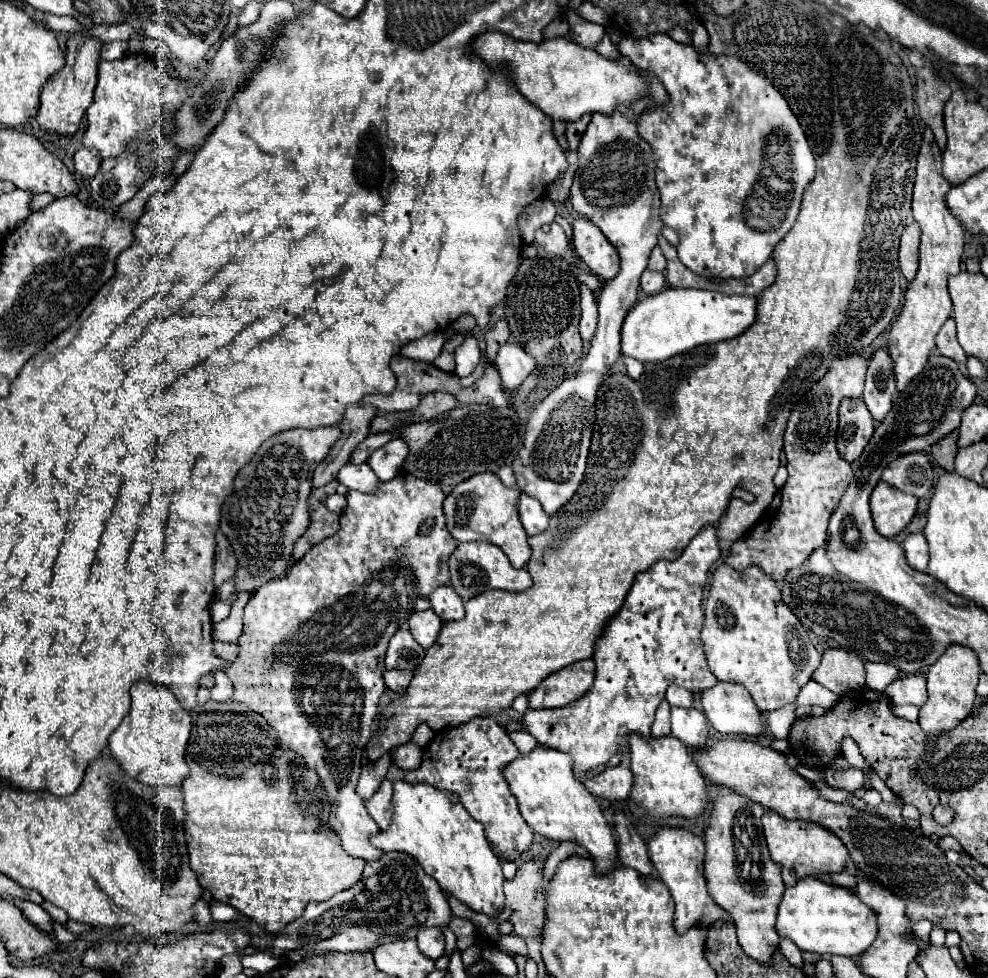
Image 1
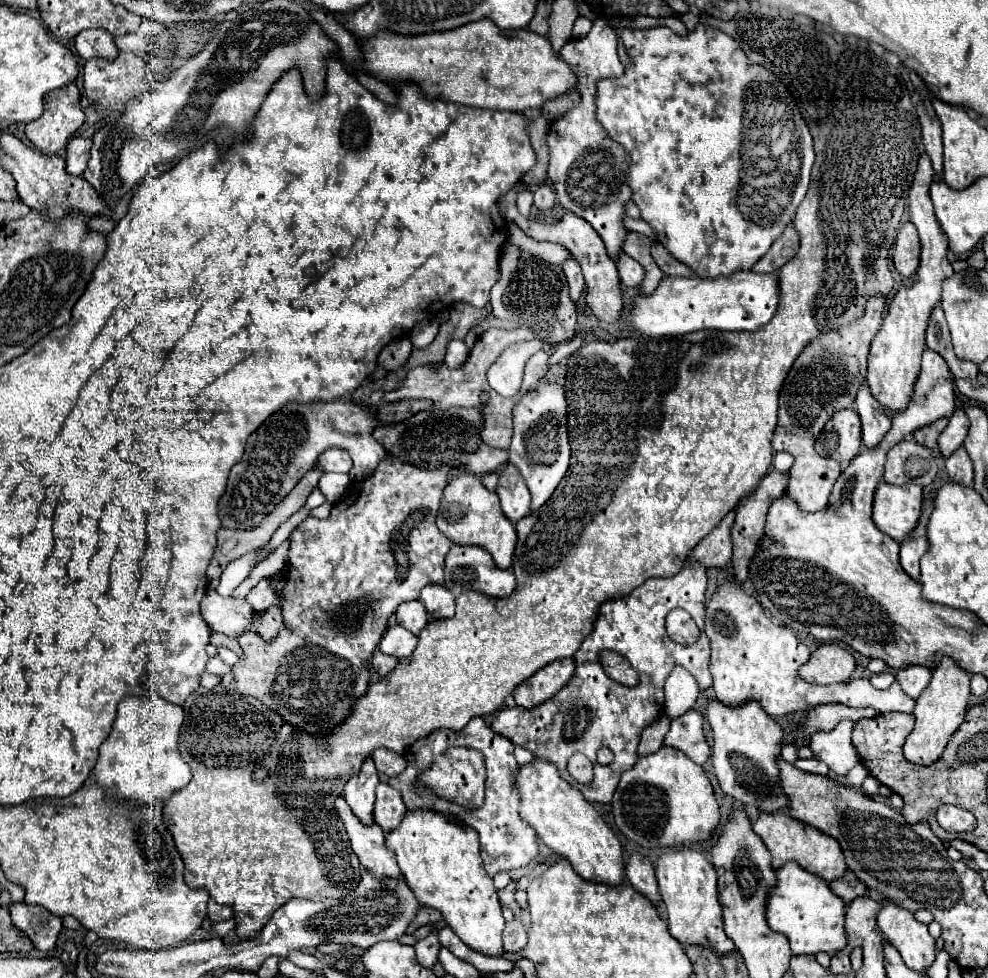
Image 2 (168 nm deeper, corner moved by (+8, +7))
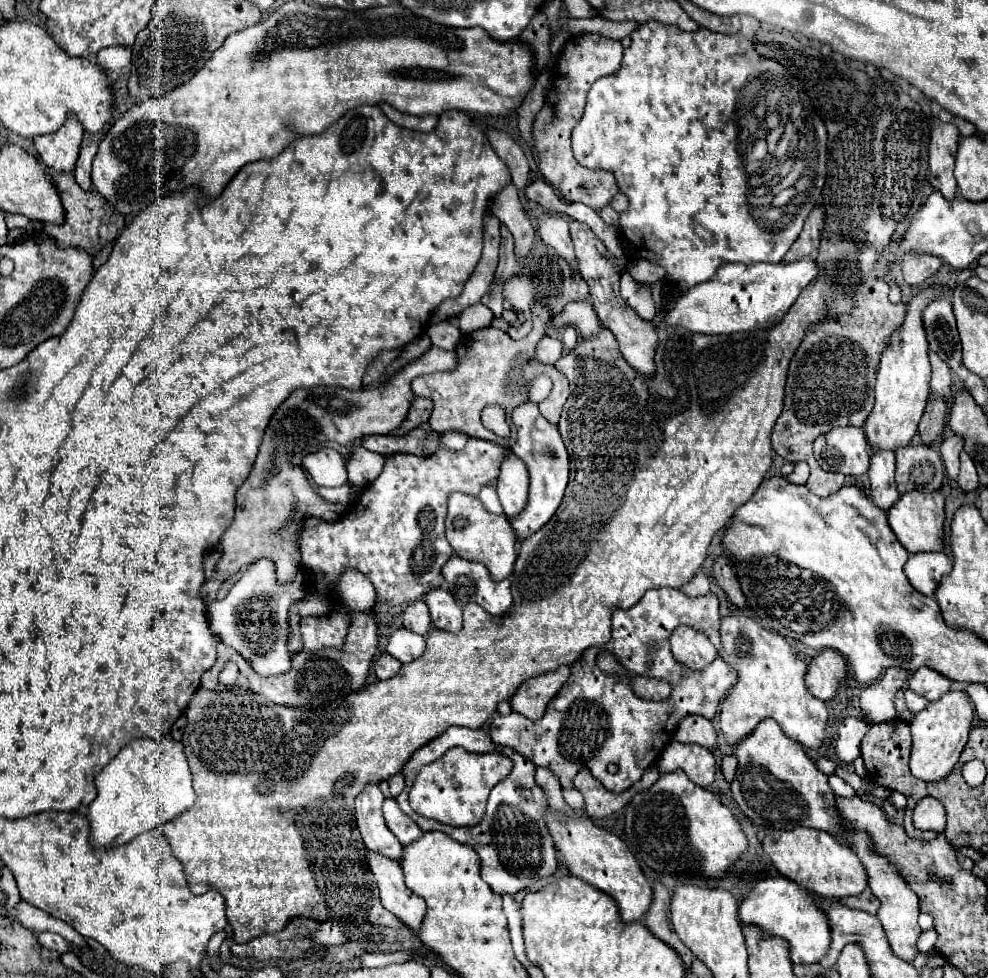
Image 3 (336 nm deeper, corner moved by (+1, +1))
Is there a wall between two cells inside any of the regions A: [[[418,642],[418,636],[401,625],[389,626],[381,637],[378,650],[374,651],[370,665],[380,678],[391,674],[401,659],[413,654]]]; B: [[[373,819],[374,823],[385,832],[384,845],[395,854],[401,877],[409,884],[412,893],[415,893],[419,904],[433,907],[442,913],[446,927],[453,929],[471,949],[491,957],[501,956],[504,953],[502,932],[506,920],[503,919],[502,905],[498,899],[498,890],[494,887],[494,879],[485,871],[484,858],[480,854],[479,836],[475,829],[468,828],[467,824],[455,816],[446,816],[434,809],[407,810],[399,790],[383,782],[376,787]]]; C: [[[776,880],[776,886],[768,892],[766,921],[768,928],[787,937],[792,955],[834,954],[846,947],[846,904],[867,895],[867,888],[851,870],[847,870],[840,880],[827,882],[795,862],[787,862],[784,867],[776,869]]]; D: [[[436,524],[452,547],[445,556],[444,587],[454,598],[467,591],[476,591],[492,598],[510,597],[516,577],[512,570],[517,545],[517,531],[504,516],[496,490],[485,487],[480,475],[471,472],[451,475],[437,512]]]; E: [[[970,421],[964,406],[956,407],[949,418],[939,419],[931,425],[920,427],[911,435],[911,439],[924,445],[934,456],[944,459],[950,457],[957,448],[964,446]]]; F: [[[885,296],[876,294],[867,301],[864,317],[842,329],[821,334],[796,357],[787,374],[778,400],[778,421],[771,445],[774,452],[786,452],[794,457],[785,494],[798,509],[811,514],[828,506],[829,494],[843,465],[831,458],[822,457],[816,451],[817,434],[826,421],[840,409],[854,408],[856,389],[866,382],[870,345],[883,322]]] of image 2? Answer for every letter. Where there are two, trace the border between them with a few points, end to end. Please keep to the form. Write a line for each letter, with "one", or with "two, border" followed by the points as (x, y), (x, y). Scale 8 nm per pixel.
A: two, border (377, 650), (389, 654), (400, 659)
B: two, border (407, 810), (398, 824), (385, 832)
C: two, border (828, 882), (828, 886), (845, 904)
D: two, border (452, 544), (476, 544), (481, 546), (498, 566), (501, 568), (511, 568)
E: two, border (948, 418), (948, 422), (938, 435), (937, 440), (941, 456)
F: one

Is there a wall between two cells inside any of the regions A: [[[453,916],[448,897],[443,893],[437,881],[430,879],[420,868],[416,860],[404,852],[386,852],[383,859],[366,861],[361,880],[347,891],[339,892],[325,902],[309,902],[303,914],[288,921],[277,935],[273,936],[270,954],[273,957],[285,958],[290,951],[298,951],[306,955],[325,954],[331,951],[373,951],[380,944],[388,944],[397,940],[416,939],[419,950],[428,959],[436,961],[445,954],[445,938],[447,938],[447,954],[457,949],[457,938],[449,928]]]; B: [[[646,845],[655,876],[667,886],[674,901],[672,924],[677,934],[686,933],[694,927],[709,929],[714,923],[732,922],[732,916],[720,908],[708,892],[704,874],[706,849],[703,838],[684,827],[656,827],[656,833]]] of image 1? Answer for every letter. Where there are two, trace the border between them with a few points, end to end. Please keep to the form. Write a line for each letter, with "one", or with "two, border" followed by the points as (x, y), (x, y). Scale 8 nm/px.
A: two, border (416, 938), (415, 936), (424, 927), (430, 926), (437, 927), (444, 938)
B: one

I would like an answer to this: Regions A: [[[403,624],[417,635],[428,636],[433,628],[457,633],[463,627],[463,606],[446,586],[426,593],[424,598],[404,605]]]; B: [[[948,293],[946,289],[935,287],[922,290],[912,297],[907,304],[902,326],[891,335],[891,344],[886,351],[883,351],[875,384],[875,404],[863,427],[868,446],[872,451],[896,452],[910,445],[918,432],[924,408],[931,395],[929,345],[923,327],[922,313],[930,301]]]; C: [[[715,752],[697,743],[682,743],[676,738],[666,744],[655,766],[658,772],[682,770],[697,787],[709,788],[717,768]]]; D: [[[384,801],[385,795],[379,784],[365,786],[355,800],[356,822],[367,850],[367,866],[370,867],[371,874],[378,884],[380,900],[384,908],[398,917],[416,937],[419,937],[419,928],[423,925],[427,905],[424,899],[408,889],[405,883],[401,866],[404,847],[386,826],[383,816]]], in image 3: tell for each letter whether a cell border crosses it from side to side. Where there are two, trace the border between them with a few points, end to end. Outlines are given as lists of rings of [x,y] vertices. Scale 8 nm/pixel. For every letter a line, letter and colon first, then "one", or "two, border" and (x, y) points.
A: two, border (424, 598), (429, 613), (433, 627)
B: one
C: one
D: two, border (367, 851), (371, 850), (400, 862)

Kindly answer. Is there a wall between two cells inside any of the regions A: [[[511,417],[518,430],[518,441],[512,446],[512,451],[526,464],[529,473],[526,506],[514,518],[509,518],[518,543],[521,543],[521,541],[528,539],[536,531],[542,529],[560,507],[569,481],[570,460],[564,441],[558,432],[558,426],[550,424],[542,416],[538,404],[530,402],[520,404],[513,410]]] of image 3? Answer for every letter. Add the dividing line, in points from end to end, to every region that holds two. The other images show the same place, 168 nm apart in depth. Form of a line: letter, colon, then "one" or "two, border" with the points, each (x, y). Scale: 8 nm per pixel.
A: one

